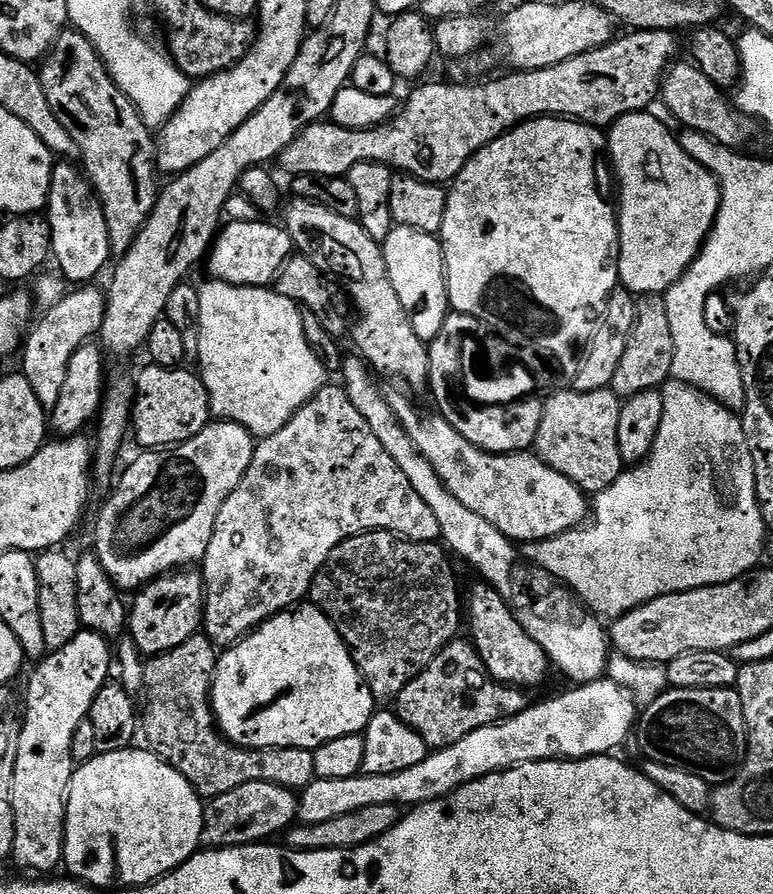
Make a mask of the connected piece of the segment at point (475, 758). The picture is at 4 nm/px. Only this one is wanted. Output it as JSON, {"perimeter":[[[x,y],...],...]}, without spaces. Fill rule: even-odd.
{"perimeter":[[[601,678],[569,687],[569,692],[553,700],[533,703],[522,714],[499,724],[491,724],[474,734],[466,734],[462,742],[454,742],[449,748],[429,751],[428,757],[410,770],[385,776],[338,778],[337,780],[313,780],[299,793],[299,823],[317,824],[330,822],[342,814],[362,810],[362,806],[394,804],[415,806],[427,800],[449,796],[451,792],[482,778],[491,772],[501,772],[526,762],[539,760],[581,760],[587,756],[603,756],[615,753],[624,739],[631,737],[638,720],[638,705],[632,693],[619,688],[613,680]]]}

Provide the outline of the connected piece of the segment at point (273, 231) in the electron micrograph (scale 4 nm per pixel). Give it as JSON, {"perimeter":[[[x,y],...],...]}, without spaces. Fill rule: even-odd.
{"perimeter":[[[263,219],[254,222],[233,220],[221,227],[206,257],[206,265],[212,271],[211,279],[243,288],[268,288],[275,281],[289,256],[293,255],[294,245],[287,228],[279,223],[264,223]]]}

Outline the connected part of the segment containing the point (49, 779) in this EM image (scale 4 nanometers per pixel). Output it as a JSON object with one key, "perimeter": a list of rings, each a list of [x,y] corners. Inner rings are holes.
{"perimeter":[[[81,630],[66,646],[56,652],[48,652],[44,659],[35,665],[32,677],[28,680],[28,697],[24,700],[24,725],[20,737],[14,740],[16,746],[16,765],[14,766],[14,846],[11,859],[28,874],[52,874],[64,863],[64,827],[68,809],[68,783],[72,781],[74,765],[70,745],[74,742],[74,730],[78,722],[88,718],[88,711],[98,698],[98,690],[109,683],[108,671],[114,668],[114,648],[109,637],[99,636]]]}

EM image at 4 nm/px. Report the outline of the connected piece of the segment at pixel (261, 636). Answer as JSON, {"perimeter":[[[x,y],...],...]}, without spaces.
{"perimeter":[[[304,602],[299,606],[289,608],[286,612],[279,612],[277,616],[272,616],[264,624],[258,625],[256,629],[248,633],[243,640],[232,645],[231,648],[223,649],[219,653],[212,679],[212,713],[216,715],[216,726],[231,744],[237,744],[240,748],[306,748],[315,750],[326,742],[334,742],[334,738],[361,735],[377,708],[377,702],[370,694],[370,686],[362,678],[343,638],[330,622],[330,618],[326,618],[324,611],[311,602]]]}

